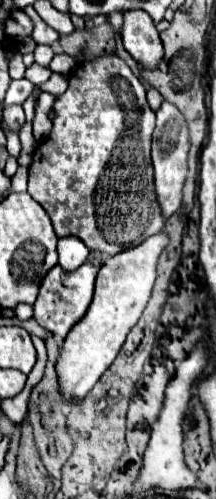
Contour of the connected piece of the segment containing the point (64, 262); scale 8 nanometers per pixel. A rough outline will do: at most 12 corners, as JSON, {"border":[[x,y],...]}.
{"border":[[74,236],[58,240],[60,266],[74,272],[90,250]]}

